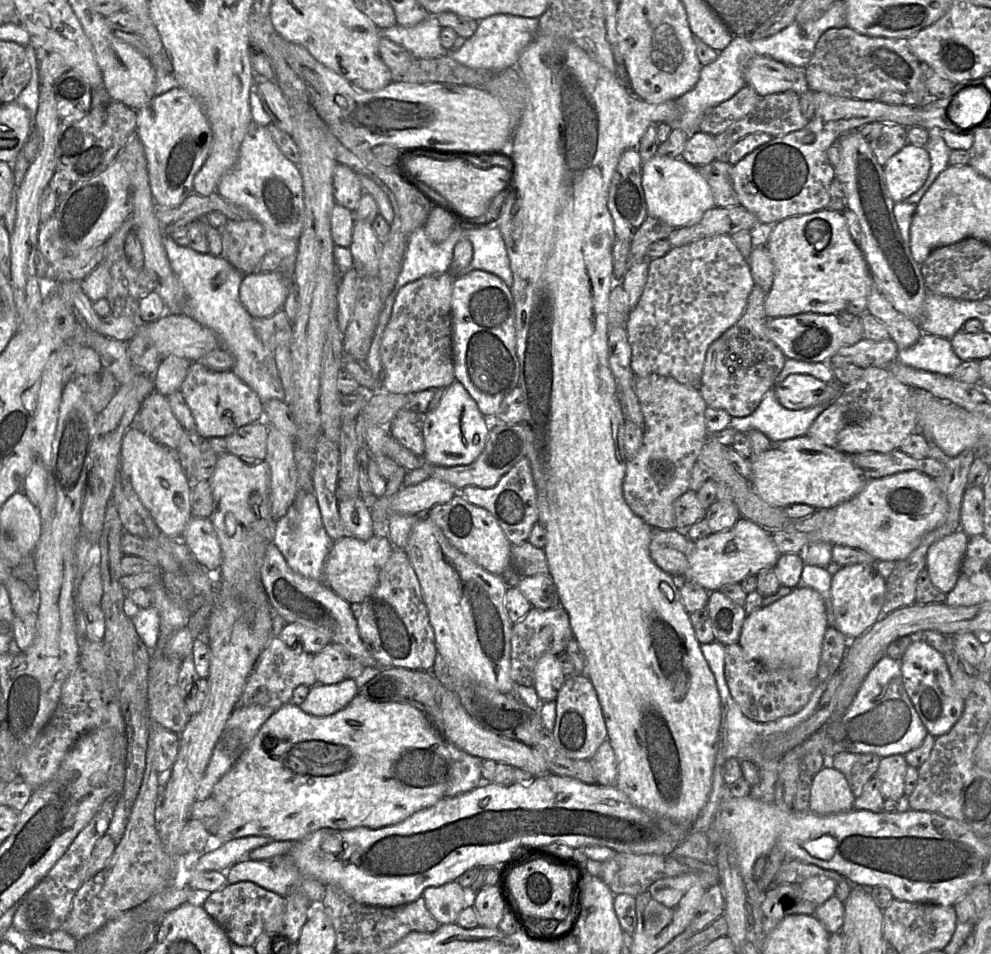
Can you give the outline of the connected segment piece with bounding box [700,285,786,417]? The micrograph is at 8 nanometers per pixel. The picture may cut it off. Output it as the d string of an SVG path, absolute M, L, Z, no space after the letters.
M754 285L742 317L714 341L706 353L700 393L709 407L725 410L732 417L745 417L756 410L766 393L775 388L786 360L782 350L766 333L766 295Z

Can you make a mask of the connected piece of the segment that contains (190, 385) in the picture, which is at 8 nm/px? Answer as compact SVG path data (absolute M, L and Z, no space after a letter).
M200 361L193 362L179 391L191 411L196 433L203 440L211 437L226 438L246 424L263 420L263 402L233 371L215 372Z

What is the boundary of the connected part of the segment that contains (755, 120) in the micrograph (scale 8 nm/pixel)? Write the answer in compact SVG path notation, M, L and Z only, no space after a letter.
M786 91L761 96L757 106L751 112L715 136L718 148L717 160L726 160L727 154L734 144L749 134L763 132L772 137L779 137L802 129L809 121L810 119L806 118L802 113L800 95L796 91Z

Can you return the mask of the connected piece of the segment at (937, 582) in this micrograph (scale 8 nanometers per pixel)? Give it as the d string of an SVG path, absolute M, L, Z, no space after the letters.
M958 529L933 543L928 550L930 578L934 586L945 594L956 586L969 538L962 529Z

